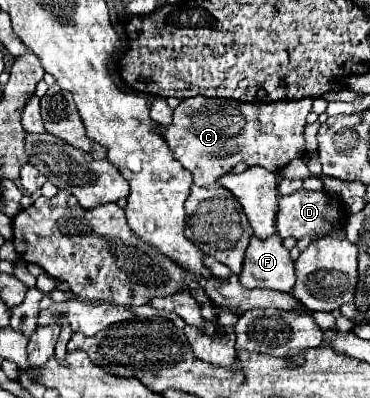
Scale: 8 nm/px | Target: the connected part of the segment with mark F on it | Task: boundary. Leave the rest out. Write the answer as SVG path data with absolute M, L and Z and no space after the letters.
M278 233L268 239L252 237L246 249L240 283L246 289L266 287L284 293L292 291L296 283L296 269L290 251L282 245L282 237Z

